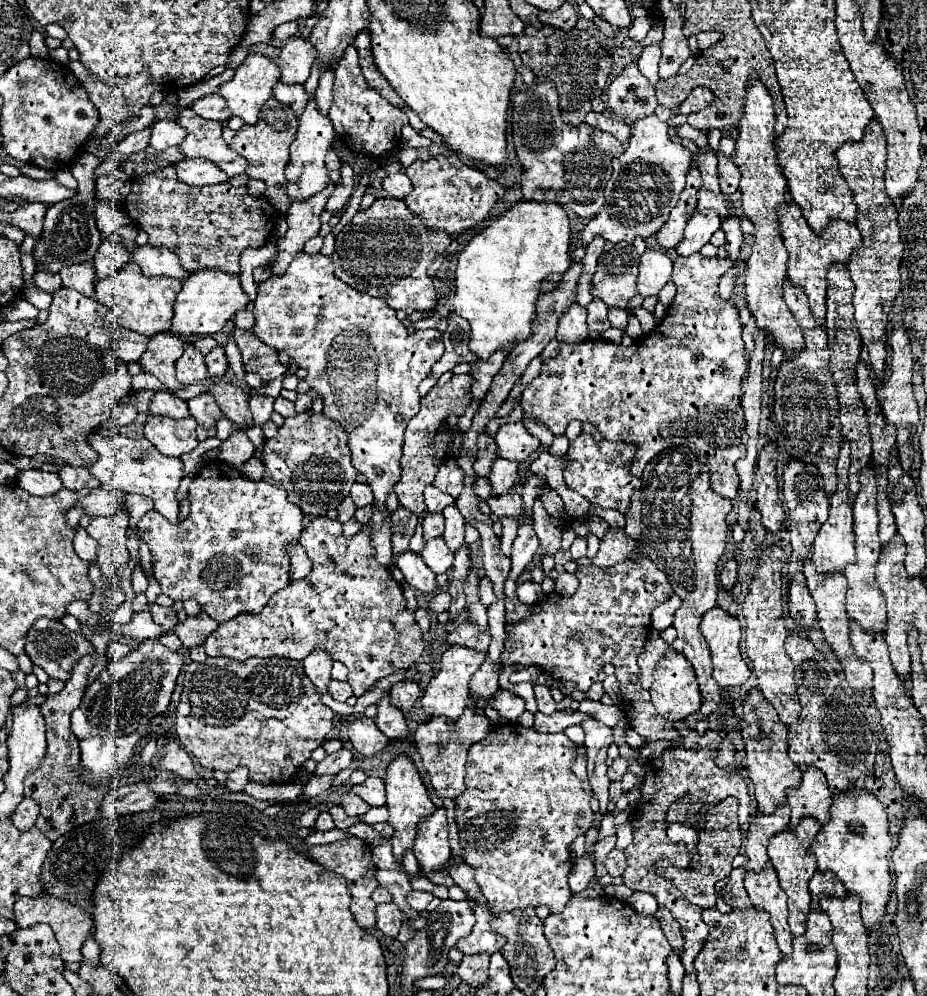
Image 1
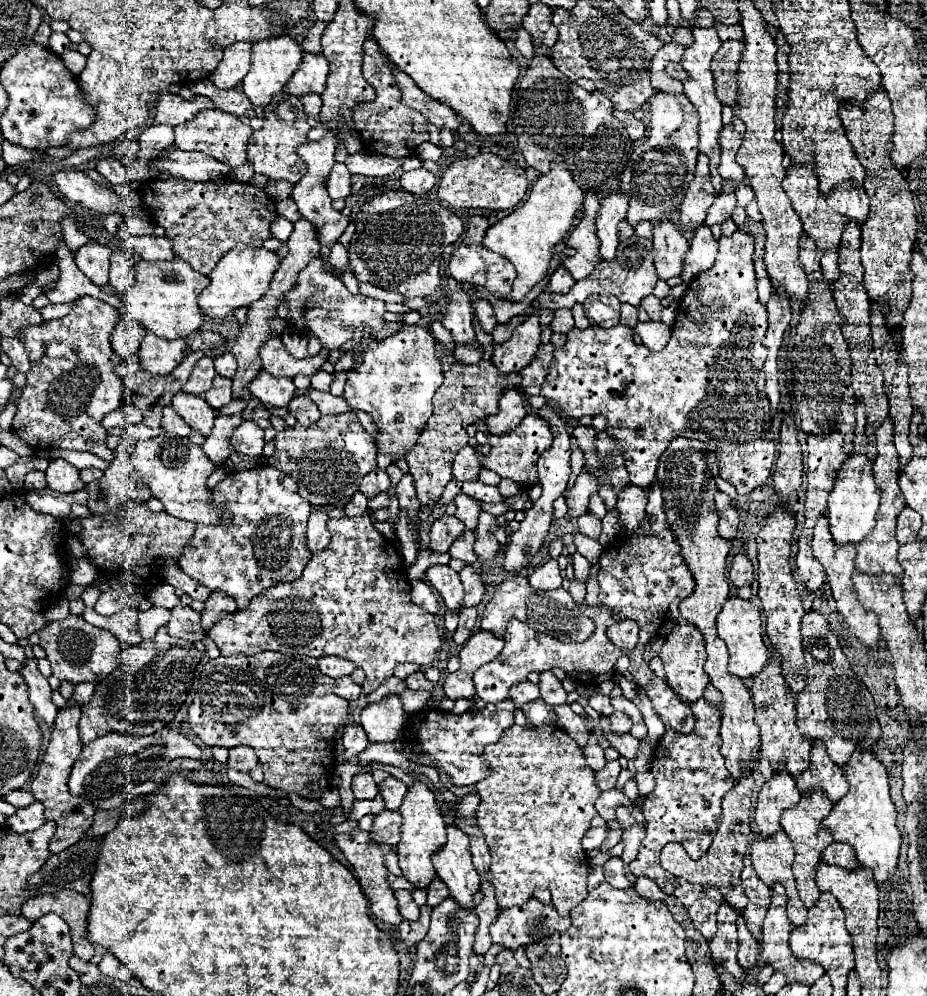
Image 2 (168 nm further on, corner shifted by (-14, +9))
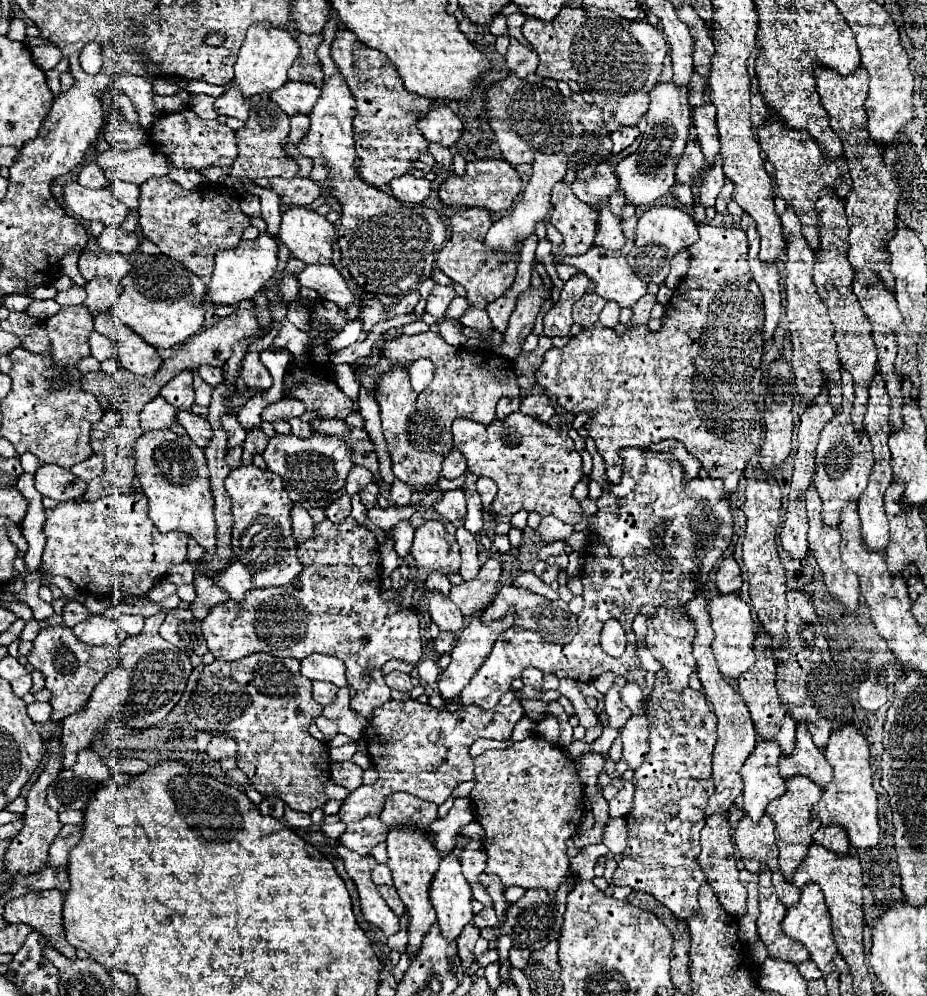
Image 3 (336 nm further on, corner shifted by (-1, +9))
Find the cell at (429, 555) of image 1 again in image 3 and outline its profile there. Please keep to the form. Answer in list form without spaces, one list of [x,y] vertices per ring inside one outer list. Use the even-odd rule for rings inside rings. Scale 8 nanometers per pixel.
[[[459,528],[455,536],[457,536],[457,542],[461,546],[461,570],[459,570],[459,574],[463,576],[463,580],[473,580],[481,568],[481,562],[477,558],[475,538],[465,528]]]

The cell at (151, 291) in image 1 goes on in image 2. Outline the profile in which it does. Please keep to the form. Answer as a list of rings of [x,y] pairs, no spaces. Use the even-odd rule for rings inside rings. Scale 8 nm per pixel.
[[[184,260],[176,262],[146,262],[136,264],[136,284],[118,294],[126,304],[132,320],[140,322],[144,328],[154,332],[160,338],[184,338],[190,332],[196,332],[202,326],[204,314],[196,304],[196,296],[208,286],[208,276],[196,272]]]

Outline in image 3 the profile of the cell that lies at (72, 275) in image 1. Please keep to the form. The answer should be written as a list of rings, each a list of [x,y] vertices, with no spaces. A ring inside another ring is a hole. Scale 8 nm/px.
[[[81,254],[79,256],[79,272],[89,282],[93,278],[107,276],[113,282],[119,282],[131,270],[129,258],[123,254]]]

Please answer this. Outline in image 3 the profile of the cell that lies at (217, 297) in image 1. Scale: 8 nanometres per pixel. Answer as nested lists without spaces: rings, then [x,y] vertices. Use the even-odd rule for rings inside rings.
[[[267,232],[259,234],[255,240],[241,240],[239,246],[217,252],[215,270],[207,284],[207,296],[213,304],[239,304],[253,298],[265,282],[273,276],[277,268],[277,240]]]

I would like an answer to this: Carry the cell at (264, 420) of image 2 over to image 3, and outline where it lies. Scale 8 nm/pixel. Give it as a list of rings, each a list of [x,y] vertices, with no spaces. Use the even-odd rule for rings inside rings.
[[[259,428],[249,430],[247,438],[245,438],[245,444],[243,444],[243,458],[241,458],[241,462],[245,466],[253,464],[253,456],[255,454],[263,454],[263,450],[267,448],[267,440],[269,438],[263,434],[263,430],[259,430]]]

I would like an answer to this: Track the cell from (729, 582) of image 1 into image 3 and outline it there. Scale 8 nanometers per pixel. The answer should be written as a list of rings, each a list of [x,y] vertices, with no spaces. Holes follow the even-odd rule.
[[[725,558],[715,574],[715,584],[719,588],[721,594],[733,594],[733,592],[739,592],[741,590],[741,570],[735,562],[735,558]]]

